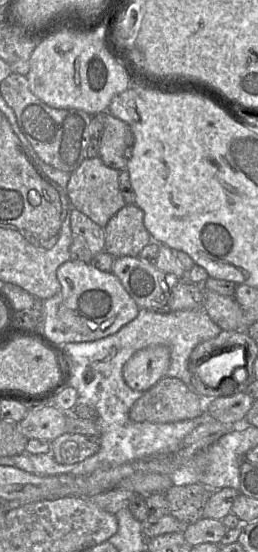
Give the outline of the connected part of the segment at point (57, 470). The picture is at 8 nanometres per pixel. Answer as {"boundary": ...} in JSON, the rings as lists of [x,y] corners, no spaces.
{"boundary":[[[124,379],[121,382],[120,388],[123,395],[126,397],[124,400],[126,401],[126,410],[112,410],[109,411],[109,416],[106,418],[102,414],[102,422],[101,428],[99,432],[99,437],[101,439],[101,446],[99,451],[86,458],[82,462],[75,463],[75,464],[60,464],[55,461],[52,453],[52,445],[51,451],[48,453],[41,453],[41,454],[30,454],[29,458],[34,467],[34,474],[42,475],[42,476],[53,476],[59,474],[70,474],[74,476],[88,476],[95,472],[97,469],[109,469],[111,467],[119,466],[121,464],[125,464],[131,461],[139,460],[145,458],[147,456],[155,455],[155,454],[173,454],[178,449],[182,447],[182,442],[184,441],[185,437],[199,425],[199,417],[194,419],[188,419],[183,421],[178,421],[174,423],[151,423],[151,422],[134,422],[129,417],[129,412],[132,405],[143,395],[144,392],[137,391],[131,389],[128,385],[125,385]]]}

